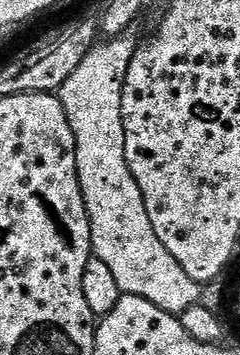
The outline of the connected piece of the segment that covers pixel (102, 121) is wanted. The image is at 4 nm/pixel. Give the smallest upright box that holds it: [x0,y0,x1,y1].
[56,34,199,314]

